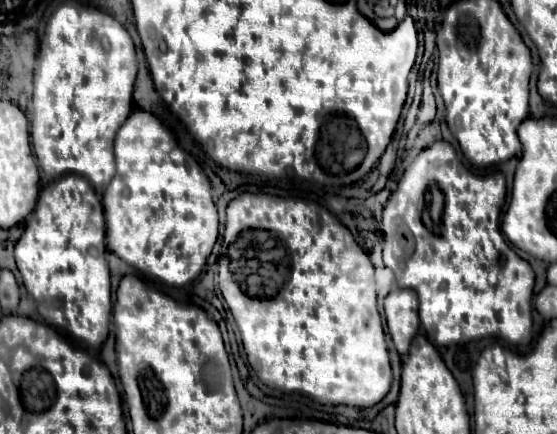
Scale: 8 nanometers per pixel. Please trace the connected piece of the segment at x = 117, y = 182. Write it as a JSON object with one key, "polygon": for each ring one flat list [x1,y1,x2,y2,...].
{"polygon":[[135,109,119,129,115,137,115,159,117,173,103,193,109,251,143,275,157,277,169,285,181,287,193,281,201,273,219,235,219,219,211,197,211,183,201,171,199,163,177,145,171,131,157,117,143,109]]}

